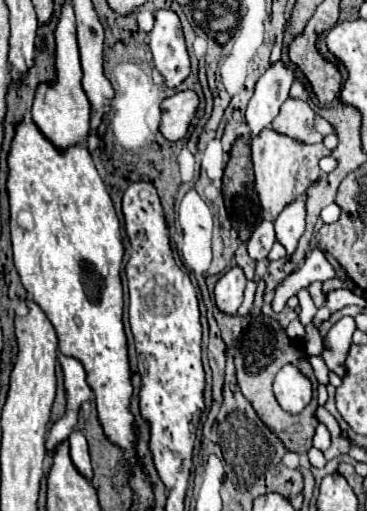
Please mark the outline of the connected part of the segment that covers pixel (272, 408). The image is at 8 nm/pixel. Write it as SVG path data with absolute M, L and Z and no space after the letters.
M257 316L257 318L251 318L249 326L243 330L243 334L239 336L237 340L237 354L235 354L235 372L237 372L237 384L241 388L241 392L245 394L245 398L251 402L251 406L255 408L257 416L265 422L265 426L269 426L269 430L273 430L283 446L291 452L297 452L297 454L303 454L303 452L309 452L311 448L311 440L313 440L313 434L315 434L315 428L319 424L317 416L315 416L315 410L318 408L318 398L316 389L314 389L313 397L309 406L301 412L301 414L289 414L285 412L275 396L273 396L273 390L271 390L271 384L273 384L273 378L275 374L285 366L285 364L295 364L297 368L307 376L312 382L314 387L318 384L310 362L303 360L301 354L299 354L299 346L293 344L293 340L287 336L287 332L271 318L267 316Z

